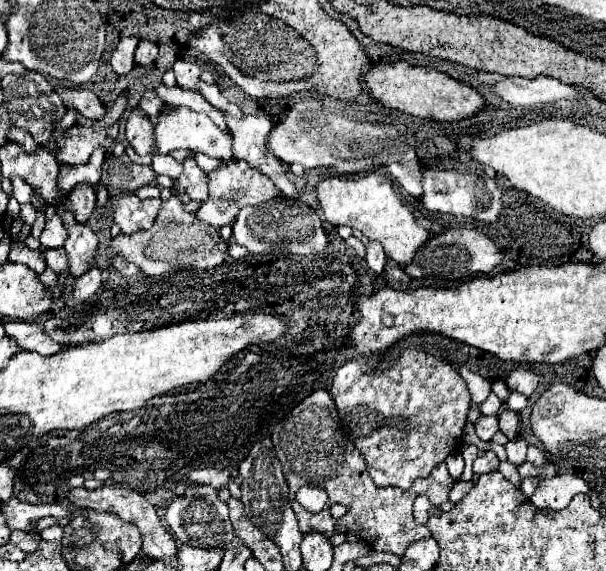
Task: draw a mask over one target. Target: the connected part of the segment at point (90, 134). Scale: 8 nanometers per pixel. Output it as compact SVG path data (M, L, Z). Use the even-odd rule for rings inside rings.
M119 121L101 131L95 131L93 127L85 125L75 125L57 141L57 159L69 165L87 163L95 147L101 145L103 149L111 149L117 133L119 133Z

